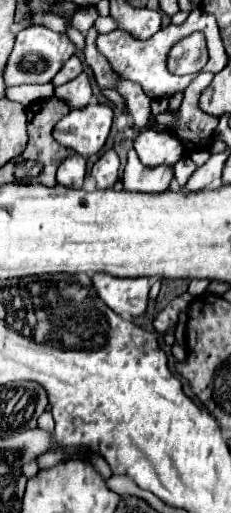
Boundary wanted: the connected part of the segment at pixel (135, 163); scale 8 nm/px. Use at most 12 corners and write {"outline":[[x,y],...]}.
{"outline":[[134,149],[124,167],[124,189],[160,193],[174,179],[172,165],[146,167]]}

